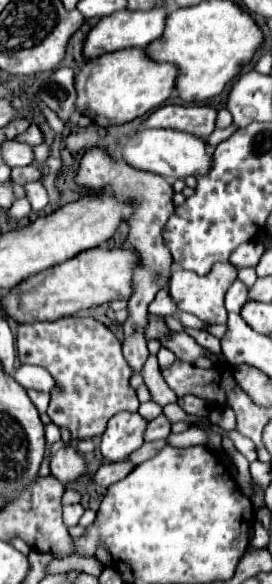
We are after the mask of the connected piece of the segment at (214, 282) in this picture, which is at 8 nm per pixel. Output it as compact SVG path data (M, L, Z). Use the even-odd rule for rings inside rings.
M225 262L223 266L215 266L215 270L211 270L211 274L205 276L191 274L189 270L179 270L179 266L173 266L171 280L169 280L169 294L177 304L179 312L189 312L207 324L225 324L227 310L223 306L223 298L235 280L237 280L237 270L229 262Z

